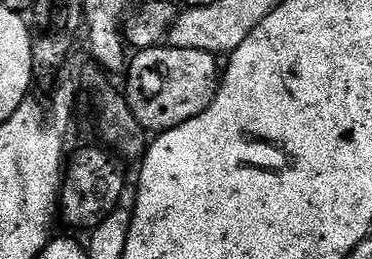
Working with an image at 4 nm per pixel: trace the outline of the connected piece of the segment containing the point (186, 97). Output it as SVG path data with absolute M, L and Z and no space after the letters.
M169 45L138 51L124 72L124 94L130 111L150 133L171 131L184 121L192 121L218 96L220 63L215 55L200 49L180 49Z

